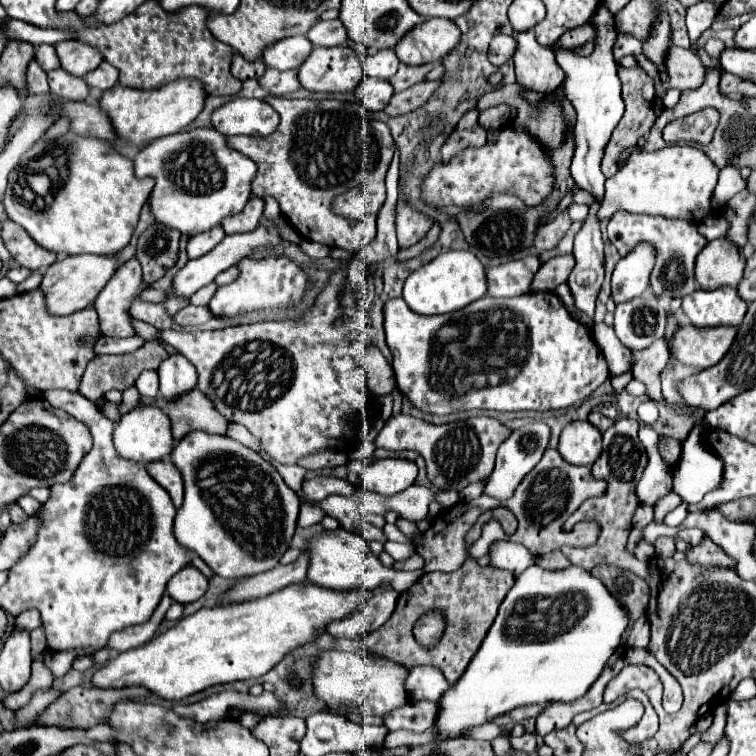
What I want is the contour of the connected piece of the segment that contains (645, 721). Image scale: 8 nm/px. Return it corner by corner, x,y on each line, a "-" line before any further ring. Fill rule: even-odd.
632,690
632,692
628,692
628,698
636,698
636,700
642,702
642,706
644,706
644,716
642,716
642,720
640,720
636,726
625,732
621,732
620,735
624,740
630,743
640,743
654,736
658,731
658,716
656,712
654,712
654,708
652,708
648,696
646,696
642,690

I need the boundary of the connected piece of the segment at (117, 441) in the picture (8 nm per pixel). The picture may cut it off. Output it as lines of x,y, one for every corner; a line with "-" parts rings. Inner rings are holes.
140,406
130,410
128,414
122,416
122,420
116,424
114,430
114,446
120,456
132,462
154,462
160,458
168,458
172,448
174,448
174,438
170,432
170,420
168,416
156,408
156,406

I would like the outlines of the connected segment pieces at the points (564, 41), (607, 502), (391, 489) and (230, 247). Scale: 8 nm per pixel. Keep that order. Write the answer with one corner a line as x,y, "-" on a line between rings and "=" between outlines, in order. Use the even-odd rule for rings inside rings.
588,22
588,24
584,24
584,26
574,28
572,32
564,34
564,36
556,42
556,46
562,44
564,48
570,48
570,46
572,46
572,48
578,48
578,46
582,46
582,44
594,40
594,38
596,38
596,26
592,26
592,24
=
620,418
604,432
604,448
602,448
600,458
592,466
592,476
598,480
604,480
608,484
608,490
600,498
586,500
562,526
564,531
569,532
575,523
592,520
592,522
600,524
600,536
598,536
596,544
588,546
588,548
562,548
564,556
572,564
582,566
586,570
592,570
596,564
606,562
606,564
618,566
622,570
630,570
640,578
648,578
646,564
638,562
632,554
626,552
626,540
632,530
632,516
634,516
636,508
640,506
640,500
636,496
636,482
640,480
640,476
648,464
646,460
648,460
648,456
644,452
644,444
640,444
636,420
=
400,458
372,460
364,468
362,488
378,492
382,496
392,496
414,484
416,474
418,468
412,460
400,460
=
262,220
262,224
260,224
256,230
248,232
248,234
234,234
234,236
228,236
228,238
224,238
224,240
214,248
214,252
208,252
208,256
204,254
204,256
196,258
196,260
188,260
188,264
186,264
182,270
176,272
176,276
174,276
174,280
172,280
172,294
180,296
180,298
190,298
190,296
192,296
194,292
198,292
202,286
210,284
222,270
226,270
226,268
234,266
238,260
250,256
250,252
252,252
256,246
270,246
270,244
278,244
278,242
280,242
278,230
276,230
270,222
266,222
266,220

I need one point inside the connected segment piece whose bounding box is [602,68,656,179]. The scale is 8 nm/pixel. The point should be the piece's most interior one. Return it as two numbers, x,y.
637,87

